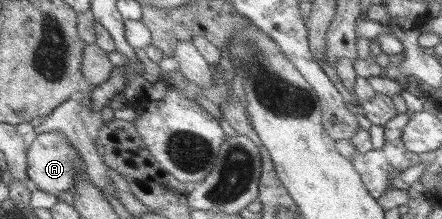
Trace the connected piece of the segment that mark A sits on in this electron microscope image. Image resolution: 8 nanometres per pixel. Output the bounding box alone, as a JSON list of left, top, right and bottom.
[29,132,87,196]

